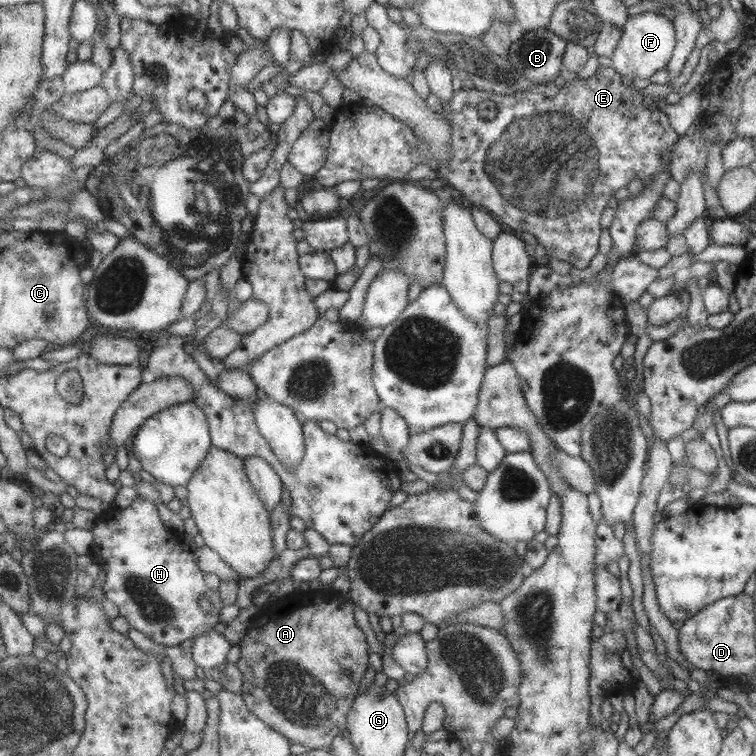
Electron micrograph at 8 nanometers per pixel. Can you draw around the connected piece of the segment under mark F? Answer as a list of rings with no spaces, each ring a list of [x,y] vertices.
[[[642,12],[628,16],[621,30],[619,42],[610,56],[612,69],[627,78],[649,78],[657,70],[666,68],[676,40],[673,23],[659,12]]]

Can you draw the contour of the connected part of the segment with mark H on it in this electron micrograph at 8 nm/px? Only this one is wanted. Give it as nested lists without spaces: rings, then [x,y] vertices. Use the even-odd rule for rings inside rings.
[[[140,496],[128,507],[120,510],[118,507],[115,512],[105,514],[105,518],[101,516],[92,531],[95,535],[92,552],[97,556],[98,563],[106,574],[104,582],[106,598],[119,608],[120,616],[124,617],[135,630],[167,647],[184,646],[221,624],[224,602],[220,590],[209,589],[198,556],[185,550],[181,534],[163,522],[157,503]],[[203,595],[208,596],[213,603],[213,610],[209,614],[199,604],[199,599]]]

